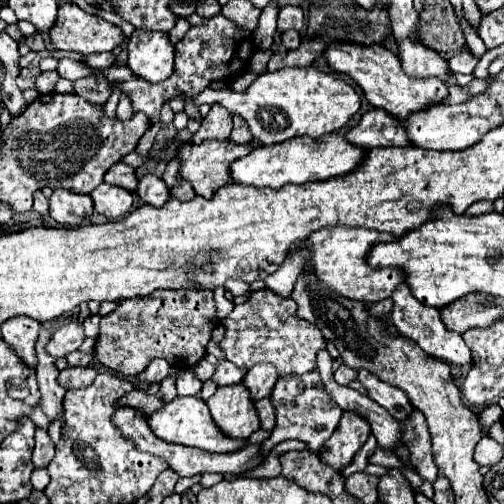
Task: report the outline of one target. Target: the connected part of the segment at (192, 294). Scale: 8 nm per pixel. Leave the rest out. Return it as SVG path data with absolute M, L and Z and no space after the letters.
M155 290L155 294L149 294L147 298L119 302L111 314L101 318L95 354L103 366L123 376L137 376L153 358L165 358L175 368L193 368L205 356L205 346L211 340L211 332L217 324L219 320L215 314L213 290Z

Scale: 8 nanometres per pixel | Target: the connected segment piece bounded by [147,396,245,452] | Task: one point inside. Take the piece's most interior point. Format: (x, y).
(187, 421)

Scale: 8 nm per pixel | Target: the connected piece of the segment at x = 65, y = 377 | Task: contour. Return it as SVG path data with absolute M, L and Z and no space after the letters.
M65 368L59 372L59 384L67 390L71 388L87 388L97 376L97 370L95 368Z

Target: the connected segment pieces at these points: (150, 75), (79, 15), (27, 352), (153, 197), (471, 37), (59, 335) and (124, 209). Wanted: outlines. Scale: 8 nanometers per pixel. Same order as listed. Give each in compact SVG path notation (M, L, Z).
M135 30L127 42L127 66L143 80L157 84L173 74L175 50L165 32Z
M73 2L59 4L59 16L49 36L55 48L79 52L83 56L111 52L125 38L119 26L81 10Z
M17 316L7 320L3 326L3 340L15 350L15 354L35 370L35 342L41 330L41 324L27 316Z
M145 174L137 180L137 188L135 194L145 200L151 206L163 206L167 202L167 198L171 196L165 182L161 178L157 178L155 174Z
M455 6L455 16L457 16L457 20L459 20L459 26L461 26L463 34L467 36L467 48L469 48L471 52L475 52L477 56L483 56L485 44L483 44L479 32L477 32L477 28L473 28L473 26L467 22L465 12L463 12L463 6Z
M77 322L65 324L61 326L53 336L51 342L47 342L47 354L51 354L55 360L67 356L69 352L77 350L83 342L85 334L83 334L83 326Z
M101 184L91 192L95 212L107 216L109 220L123 218L133 208L133 194L129 190L123 190L121 186Z

